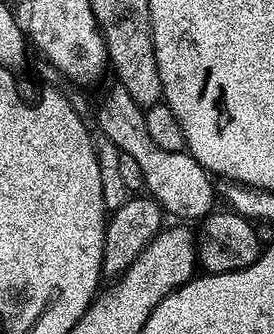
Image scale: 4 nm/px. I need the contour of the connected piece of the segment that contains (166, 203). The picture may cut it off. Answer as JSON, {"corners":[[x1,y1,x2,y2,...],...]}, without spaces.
{"corners":[[111,85,99,103,99,127,104,137,115,146,116,152,129,153,129,157,134,157,137,165,141,165,146,194,159,202,159,206,170,218,171,215,175,218,172,220,203,220,211,214,217,203,217,187,211,172,203,168,192,155,188,155,186,150,170,151,154,143,145,126,146,116,146,110,137,106,133,97,129,97,129,93,125,93,125,89,118,85]]}

